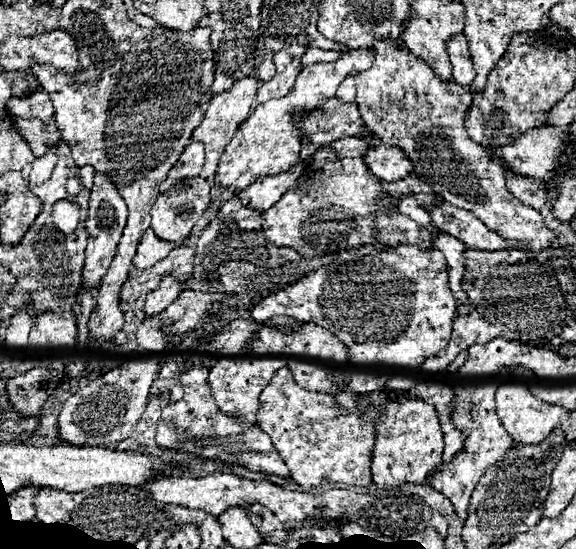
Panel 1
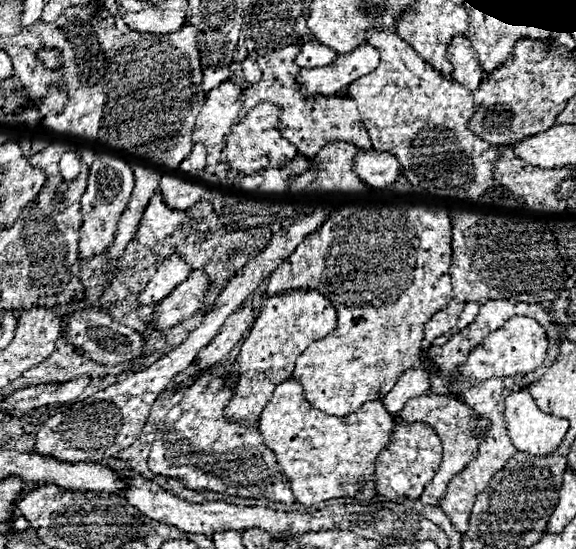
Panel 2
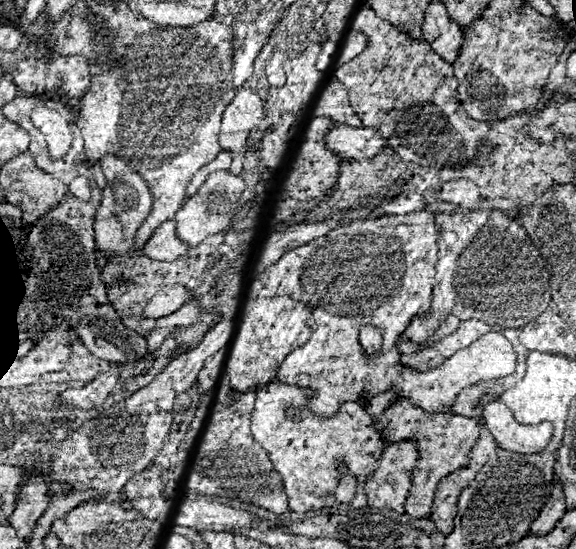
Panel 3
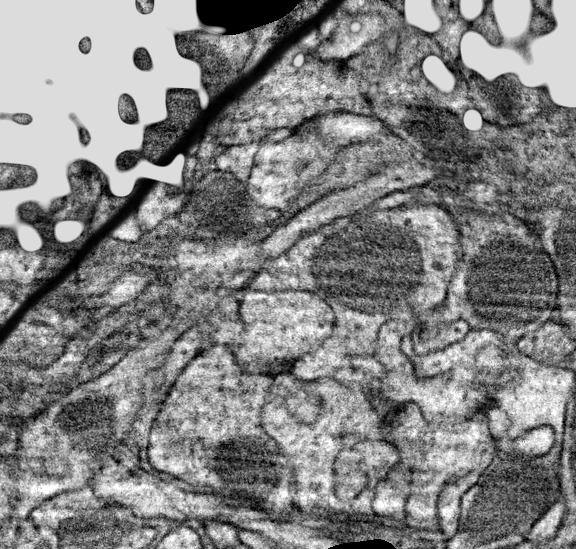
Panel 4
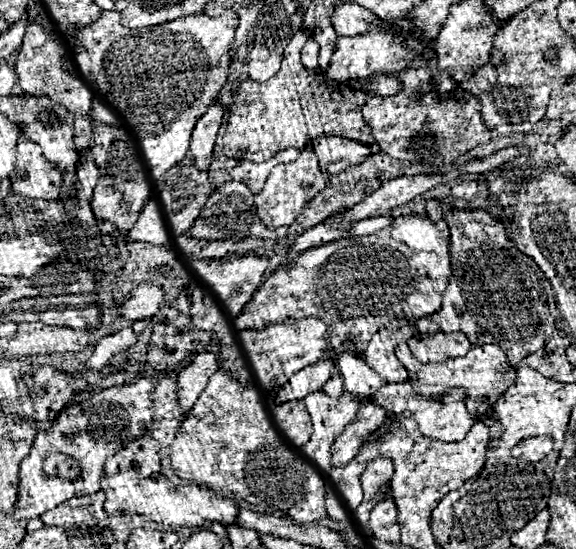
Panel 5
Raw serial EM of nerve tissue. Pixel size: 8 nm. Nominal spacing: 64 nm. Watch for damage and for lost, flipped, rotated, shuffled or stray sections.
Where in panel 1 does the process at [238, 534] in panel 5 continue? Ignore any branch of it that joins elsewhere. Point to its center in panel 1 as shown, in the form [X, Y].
[239, 532]

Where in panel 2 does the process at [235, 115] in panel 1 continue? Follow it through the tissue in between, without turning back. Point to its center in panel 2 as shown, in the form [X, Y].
[220, 111]

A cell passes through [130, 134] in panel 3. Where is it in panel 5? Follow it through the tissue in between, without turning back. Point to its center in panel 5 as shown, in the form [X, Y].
[141, 91]

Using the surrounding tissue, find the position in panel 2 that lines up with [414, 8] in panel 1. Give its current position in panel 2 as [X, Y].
[419, 13]

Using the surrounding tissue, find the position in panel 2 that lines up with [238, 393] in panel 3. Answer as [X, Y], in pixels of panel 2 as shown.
[253, 389]

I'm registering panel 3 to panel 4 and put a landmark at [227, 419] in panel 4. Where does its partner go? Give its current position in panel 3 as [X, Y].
[221, 429]

